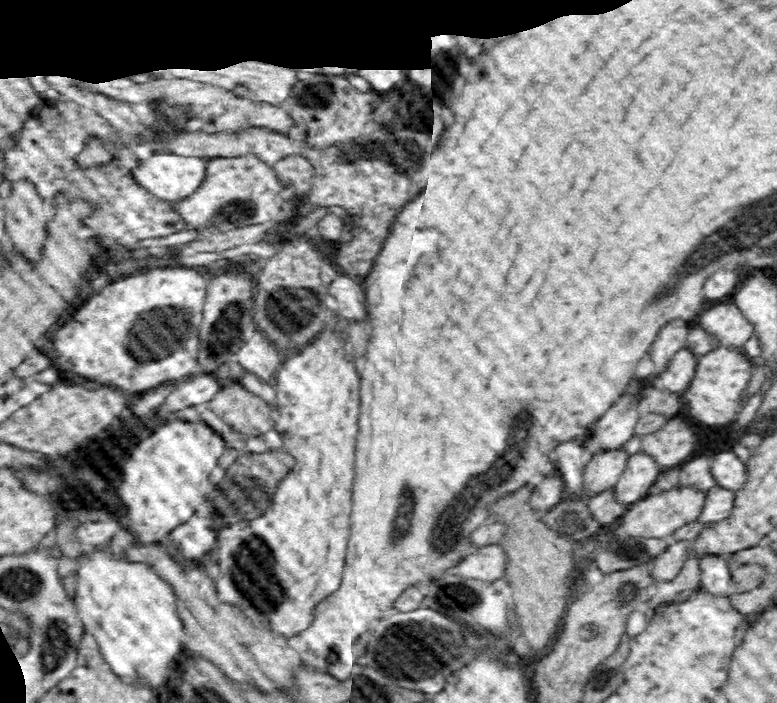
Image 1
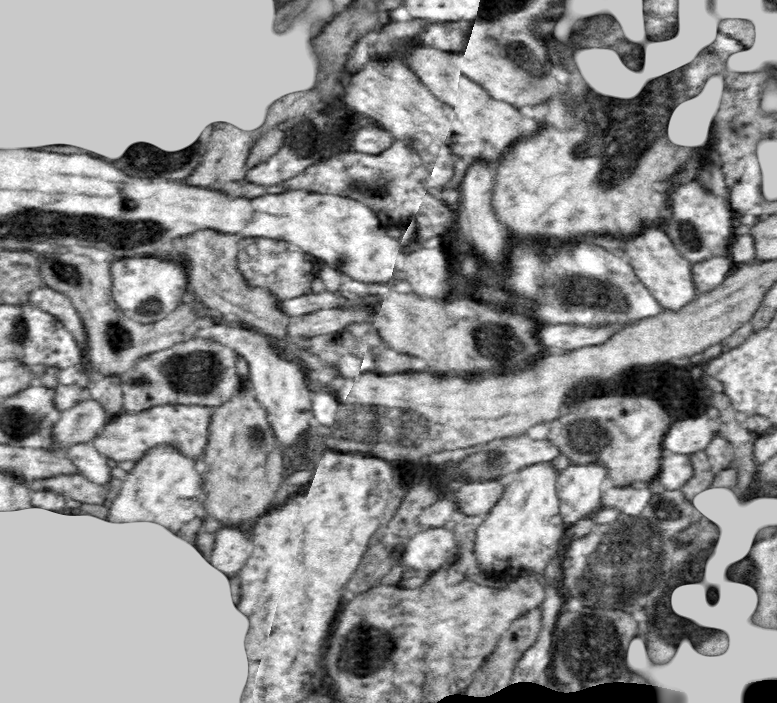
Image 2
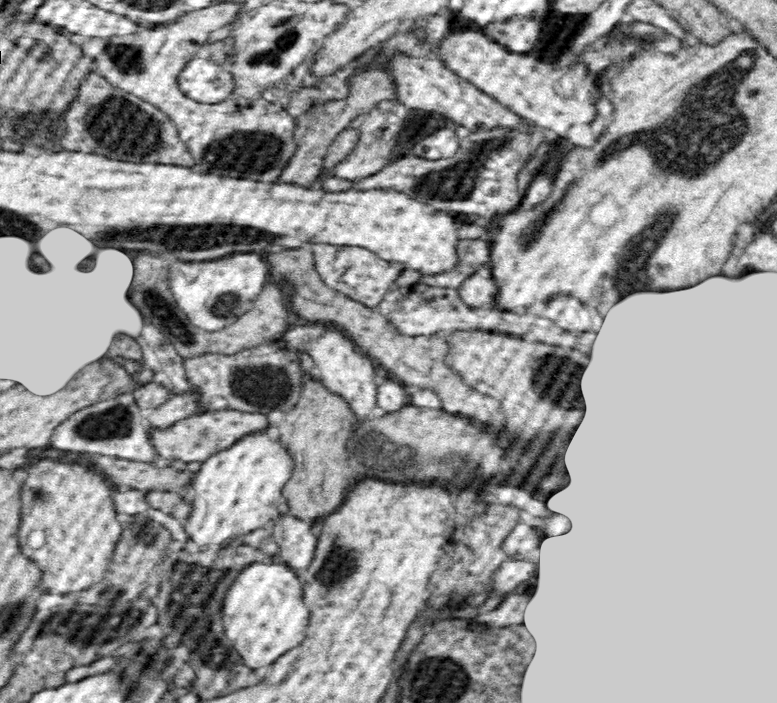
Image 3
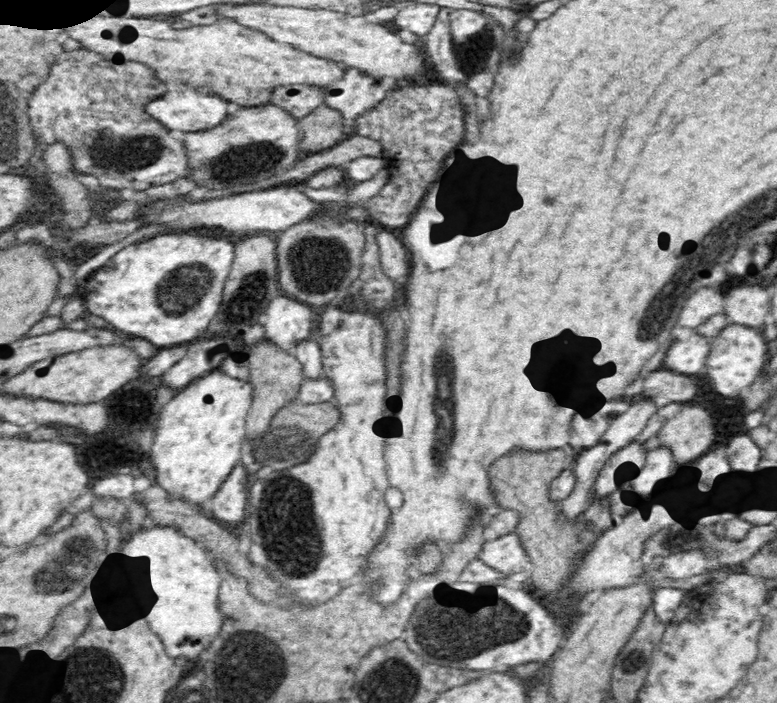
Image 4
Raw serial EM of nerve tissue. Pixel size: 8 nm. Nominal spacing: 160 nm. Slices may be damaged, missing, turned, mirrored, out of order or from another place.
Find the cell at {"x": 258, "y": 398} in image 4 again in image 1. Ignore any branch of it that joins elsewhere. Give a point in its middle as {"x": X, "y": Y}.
{"x": 240, "y": 408}

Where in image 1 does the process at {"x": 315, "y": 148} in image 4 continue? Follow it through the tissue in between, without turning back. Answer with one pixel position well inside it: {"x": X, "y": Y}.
{"x": 297, "y": 172}

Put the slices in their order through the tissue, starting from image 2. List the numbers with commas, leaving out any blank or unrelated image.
2, 3, 4, 1

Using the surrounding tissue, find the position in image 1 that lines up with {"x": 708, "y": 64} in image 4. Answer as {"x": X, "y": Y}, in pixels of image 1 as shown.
{"x": 685, "y": 87}

